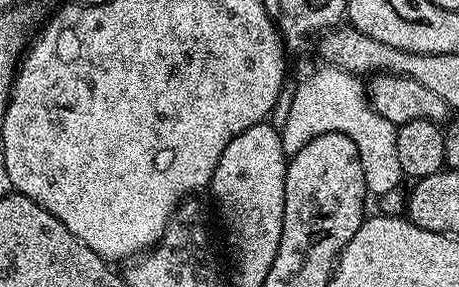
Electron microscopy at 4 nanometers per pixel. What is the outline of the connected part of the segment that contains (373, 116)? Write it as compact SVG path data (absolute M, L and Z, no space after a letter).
M320 66L317 72L310 73L301 84L297 83L294 98L290 102L290 114L286 114L286 122L279 125L279 130L282 146L288 154L302 150L306 142L322 134L346 134L346 138L350 138L354 146L358 146L362 174L373 197L377 198L394 188L400 188L400 180L405 179L402 165L398 162L397 125L382 118L382 114L372 108L365 81L352 72Z

